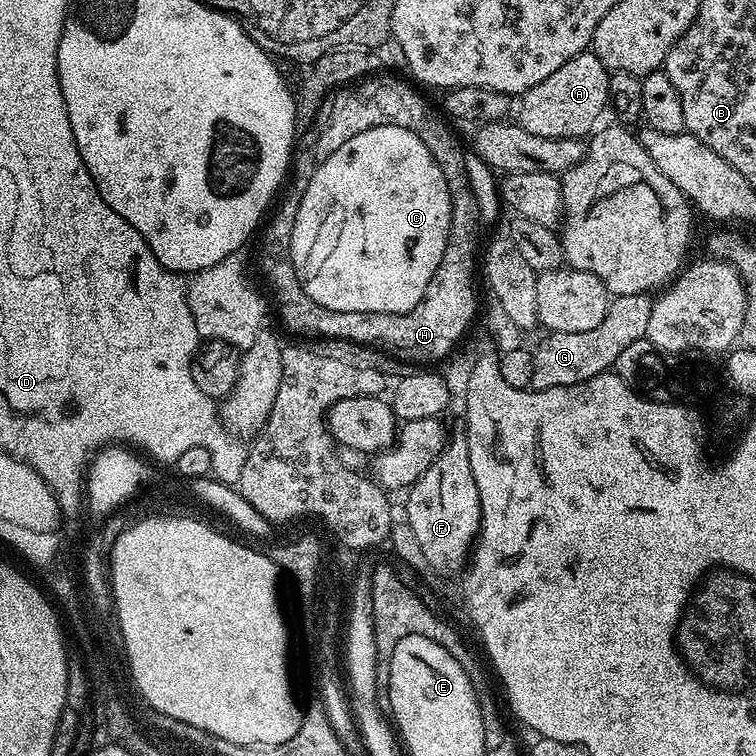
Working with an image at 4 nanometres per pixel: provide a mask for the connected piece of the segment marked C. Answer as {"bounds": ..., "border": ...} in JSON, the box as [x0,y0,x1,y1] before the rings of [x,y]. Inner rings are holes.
{"bounds":[288,126,451,314],"border":[[[374,126],[374,130],[362,130],[362,134],[350,138],[350,142],[345,142],[339,150],[334,150],[330,158],[317,163],[314,178],[310,178],[310,186],[306,186],[306,194],[302,194],[302,202],[298,202],[298,215],[294,218],[294,234],[290,238],[288,256],[298,274],[298,282],[302,282],[302,290],[306,290],[306,294],[314,302],[318,302],[318,306],[339,312],[402,314],[414,310],[414,306],[422,302],[430,282],[434,279],[434,270],[438,270],[438,266],[444,261],[446,246],[450,238],[451,221],[450,190],[446,186],[444,172],[438,166],[434,154],[426,150],[426,142],[422,142],[418,134],[402,126]]]}

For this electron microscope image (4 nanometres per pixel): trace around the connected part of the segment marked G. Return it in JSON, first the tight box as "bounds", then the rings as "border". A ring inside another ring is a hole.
{"bounds":[531,292,653,392],"border":[[[646,292],[617,296],[609,303],[606,318],[602,318],[602,322],[598,322],[594,330],[582,330],[582,334],[565,332],[544,334],[537,342],[536,348],[531,349],[534,362],[531,387],[538,392],[551,388],[565,388],[615,369],[618,354],[622,354],[622,350],[626,350],[630,342],[638,342],[647,337],[652,302],[653,297]]]}

